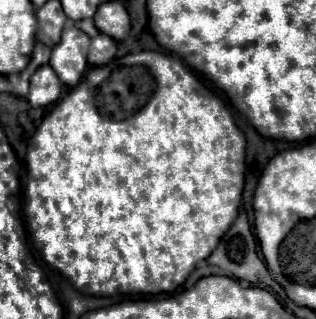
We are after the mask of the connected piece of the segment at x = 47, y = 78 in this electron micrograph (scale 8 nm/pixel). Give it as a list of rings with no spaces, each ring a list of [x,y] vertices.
[[[46,64],[46,66],[40,66],[30,78],[28,102],[34,108],[48,106],[60,98],[60,92],[62,92],[62,82],[58,80],[56,72]]]

